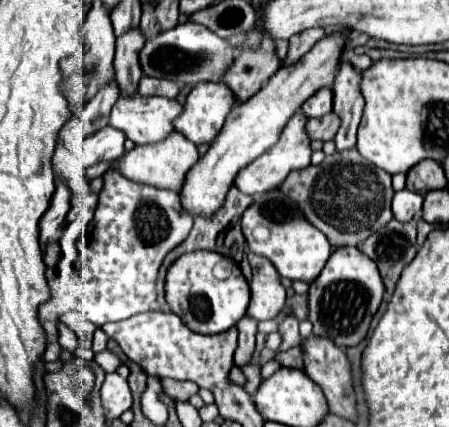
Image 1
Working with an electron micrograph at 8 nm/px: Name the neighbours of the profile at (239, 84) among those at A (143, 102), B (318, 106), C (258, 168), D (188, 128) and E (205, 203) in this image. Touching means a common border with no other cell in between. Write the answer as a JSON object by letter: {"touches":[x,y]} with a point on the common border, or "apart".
{"A":"apart","B":"apart","C":"apart","D":{"touches":[228,89]},"E":{"touches":[260,88]}}

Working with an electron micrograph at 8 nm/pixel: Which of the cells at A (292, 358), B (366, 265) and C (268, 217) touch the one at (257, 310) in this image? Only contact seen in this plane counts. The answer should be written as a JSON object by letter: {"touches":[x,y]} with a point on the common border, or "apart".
{"A":"apart","B":"apart","C":{"touches":[266,259]}}

